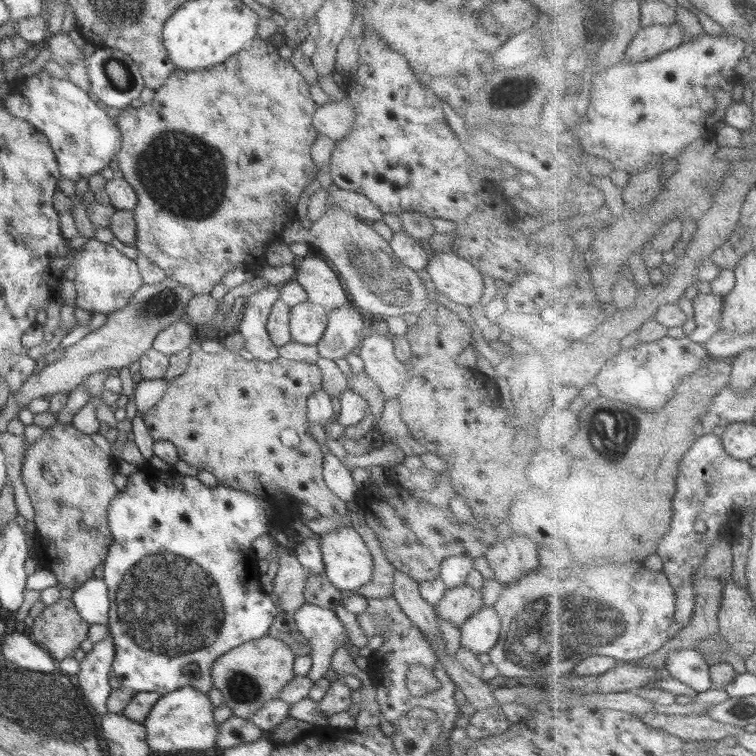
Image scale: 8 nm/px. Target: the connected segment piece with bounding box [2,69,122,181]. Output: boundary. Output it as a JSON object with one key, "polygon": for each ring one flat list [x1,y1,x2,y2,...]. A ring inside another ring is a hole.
{"polygon":[[45,69,40,70,38,74,29,78,16,79,11,82,12,92,8,98,3,100,5,108,12,116,21,118,35,126,44,137,48,138,50,147,56,155,59,164,61,176,76,181,81,178,89,178,93,174,99,173,102,169,107,168,112,162,112,157,116,156,122,145,120,130,115,119,108,116,101,104,94,102,88,97,88,92,74,85,70,80,60,80,54,78,50,72]]}

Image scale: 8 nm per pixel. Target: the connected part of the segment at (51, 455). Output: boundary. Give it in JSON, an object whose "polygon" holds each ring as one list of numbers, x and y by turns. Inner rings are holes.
{"polygon":[[57,422,46,428,42,437,28,445,23,456,21,476,36,516,35,532,40,536,40,546,48,554,39,560,39,564,55,573,57,581,65,588,77,589,88,579,94,577,94,568,106,559,113,534,110,532,107,512,110,502,118,494,118,488,112,478,116,476,118,461,107,454,105,449,98,447,90,435,80,432,71,423]]}

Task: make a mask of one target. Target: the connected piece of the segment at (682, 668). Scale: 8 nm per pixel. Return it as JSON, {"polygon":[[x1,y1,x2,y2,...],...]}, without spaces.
{"polygon":[[673,650,669,660,669,675,674,675,699,693,714,689,710,664,700,650]]}

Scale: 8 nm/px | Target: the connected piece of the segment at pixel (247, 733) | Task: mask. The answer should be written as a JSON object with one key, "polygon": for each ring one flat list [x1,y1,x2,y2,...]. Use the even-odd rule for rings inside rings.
{"polygon":[[232,715,222,724,219,724,216,746,222,749,238,746,243,742,250,742,266,737,269,732,258,728,248,719]]}

